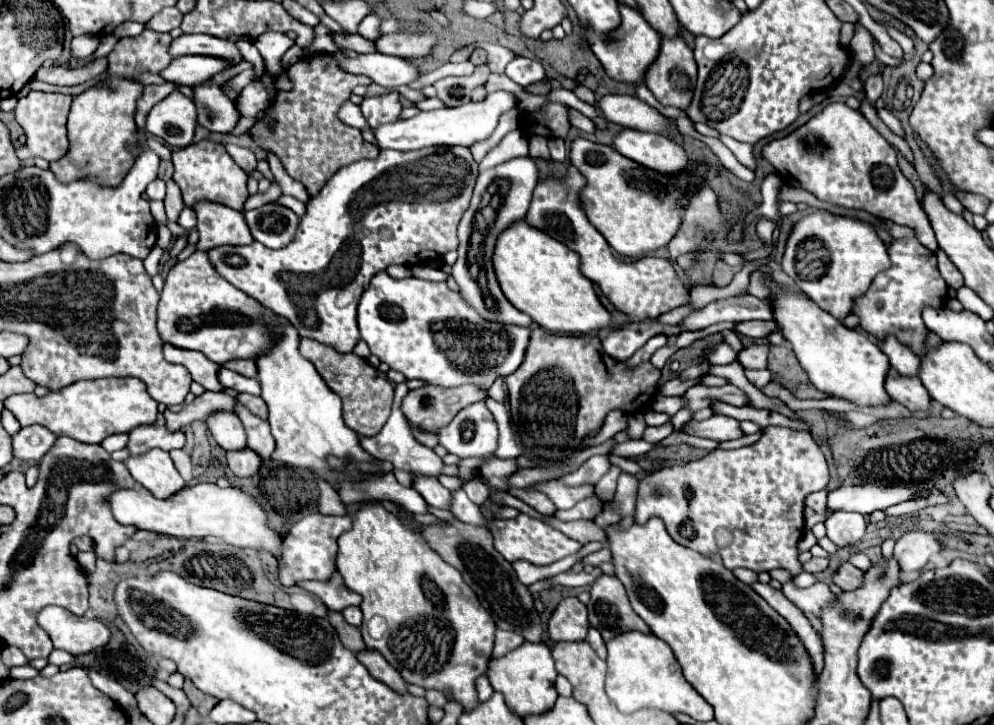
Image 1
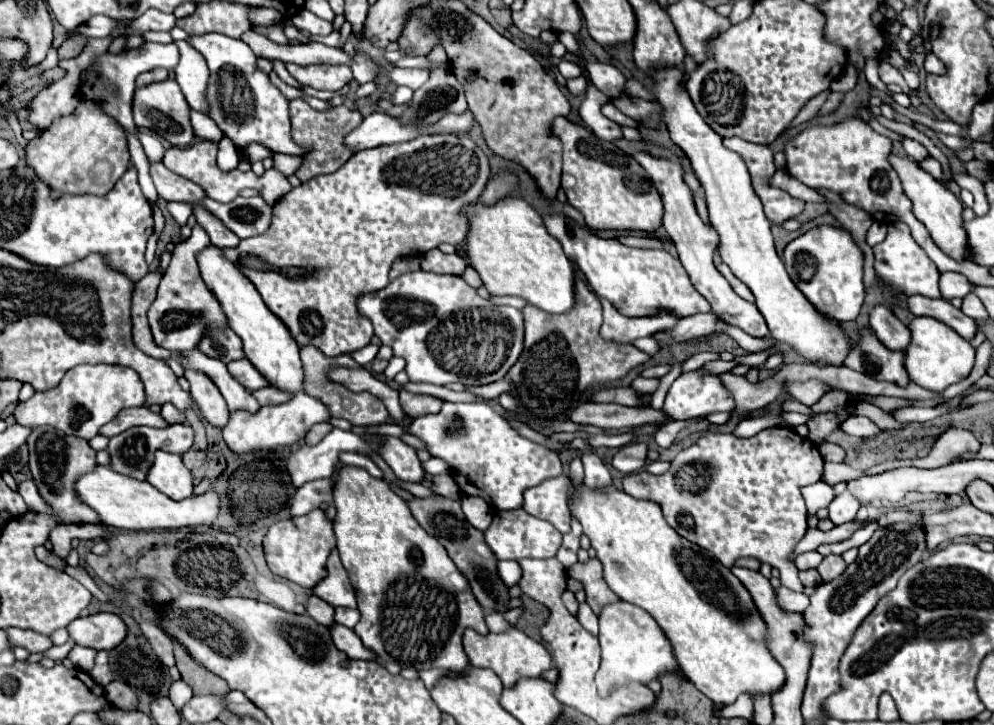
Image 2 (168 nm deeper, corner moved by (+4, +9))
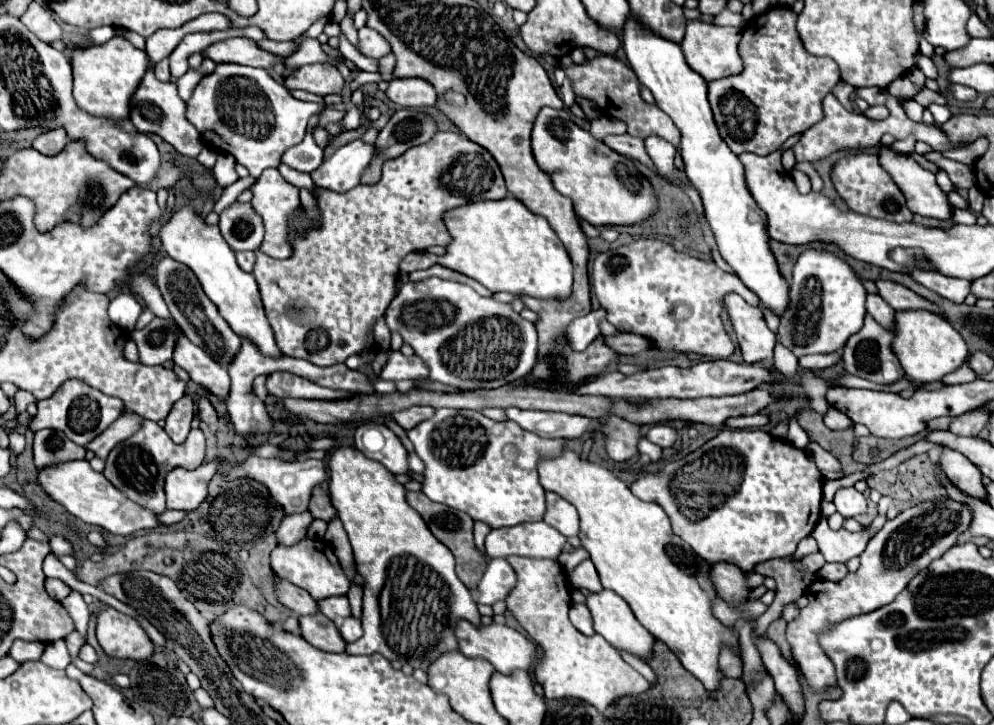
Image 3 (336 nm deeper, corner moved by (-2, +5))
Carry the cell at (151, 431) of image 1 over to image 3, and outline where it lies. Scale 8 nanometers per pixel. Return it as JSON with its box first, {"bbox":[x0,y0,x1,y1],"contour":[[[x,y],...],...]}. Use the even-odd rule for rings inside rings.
{"bbox":[104,421,206,513],"contour":[[[144,421],[144,427],[136,435],[132,435],[130,439],[126,439],[124,443],[116,445],[110,451],[110,455],[106,457],[104,475],[112,485],[124,491],[132,501],[156,513],[164,513],[166,511],[166,497],[164,497],[166,473],[174,467],[184,467],[184,469],[200,467],[204,461],[204,451],[206,451],[206,443],[200,429],[192,429],[188,439],[176,445],[158,423]]]}

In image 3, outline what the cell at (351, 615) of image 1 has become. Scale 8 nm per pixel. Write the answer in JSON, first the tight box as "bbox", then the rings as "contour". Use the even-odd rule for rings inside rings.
{"bbox":[340,615,362,643],"contour":[[[352,615],[346,617],[342,621],[342,625],[340,625],[340,635],[344,637],[346,643],[352,643],[352,641],[360,639],[360,635],[362,635],[362,623],[360,623],[360,619],[356,619]]]}

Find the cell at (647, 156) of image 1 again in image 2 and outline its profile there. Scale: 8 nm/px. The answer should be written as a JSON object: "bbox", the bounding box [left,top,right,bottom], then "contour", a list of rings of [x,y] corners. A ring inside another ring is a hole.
{"bbox":[634,153,770,337],"contour":[[[636,153],[634,159],[646,169],[646,173],[650,175],[652,183],[656,185],[660,197],[662,197],[662,203],[664,203],[664,227],[670,235],[670,239],[674,241],[676,249],[678,249],[678,255],[680,255],[680,261],[684,265],[684,269],[688,271],[690,275],[690,281],[692,285],[698,289],[698,293],[704,295],[704,299],[710,303],[714,315],[726,323],[726,325],[732,325],[732,327],[740,327],[744,333],[752,335],[752,337],[770,337],[768,333],[768,327],[766,327],[766,321],[762,319],[760,311],[756,309],[754,303],[748,303],[744,301],[742,297],[738,297],[732,287],[728,285],[728,281],[718,273],[718,269],[714,267],[712,263],[712,255],[714,255],[716,249],[718,249],[718,233],[708,227],[696,213],[696,207],[694,207],[694,199],[692,199],[692,191],[690,187],[684,183],[684,171],[682,171],[682,165],[680,163],[672,163],[672,161],[662,161],[662,159],[656,159],[648,153]]]}

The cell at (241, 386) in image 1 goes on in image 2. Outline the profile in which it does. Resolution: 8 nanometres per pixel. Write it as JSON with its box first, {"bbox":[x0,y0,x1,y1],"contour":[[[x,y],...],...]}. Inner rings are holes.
{"bbox":[228,359,270,391],"contour":[[[248,359],[230,361],[228,363],[228,369],[250,391],[256,391],[256,389],[262,389],[262,387],[268,387],[270,385],[270,383],[266,383],[266,377],[262,373],[258,373],[256,367]]]}

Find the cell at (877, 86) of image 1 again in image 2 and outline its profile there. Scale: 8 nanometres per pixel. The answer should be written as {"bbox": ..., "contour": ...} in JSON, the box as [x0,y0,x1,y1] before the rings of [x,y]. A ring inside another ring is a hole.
{"bbox":[902,137,929,162],"contour":[[[903,137],[902,146],[908,156],[919,162],[929,156],[927,149],[919,142]]]}

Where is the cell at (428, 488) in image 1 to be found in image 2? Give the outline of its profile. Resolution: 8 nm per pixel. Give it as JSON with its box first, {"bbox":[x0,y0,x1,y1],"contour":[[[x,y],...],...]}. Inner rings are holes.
{"bbox":[380,437,426,483],"contour":[[[390,437],[390,443],[382,447],[380,457],[388,463],[388,467],[394,471],[398,479],[420,483],[426,477],[420,459],[416,457],[416,451],[406,443],[402,443],[398,437]]]}

